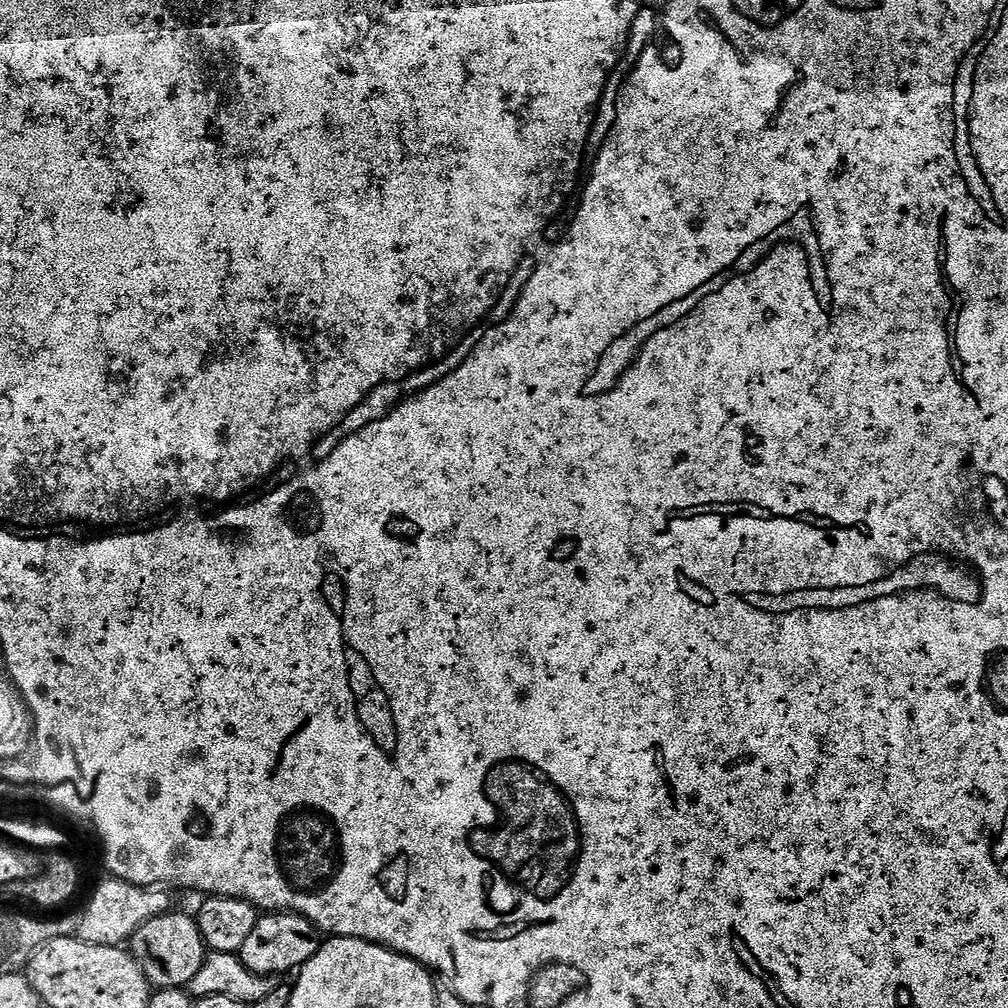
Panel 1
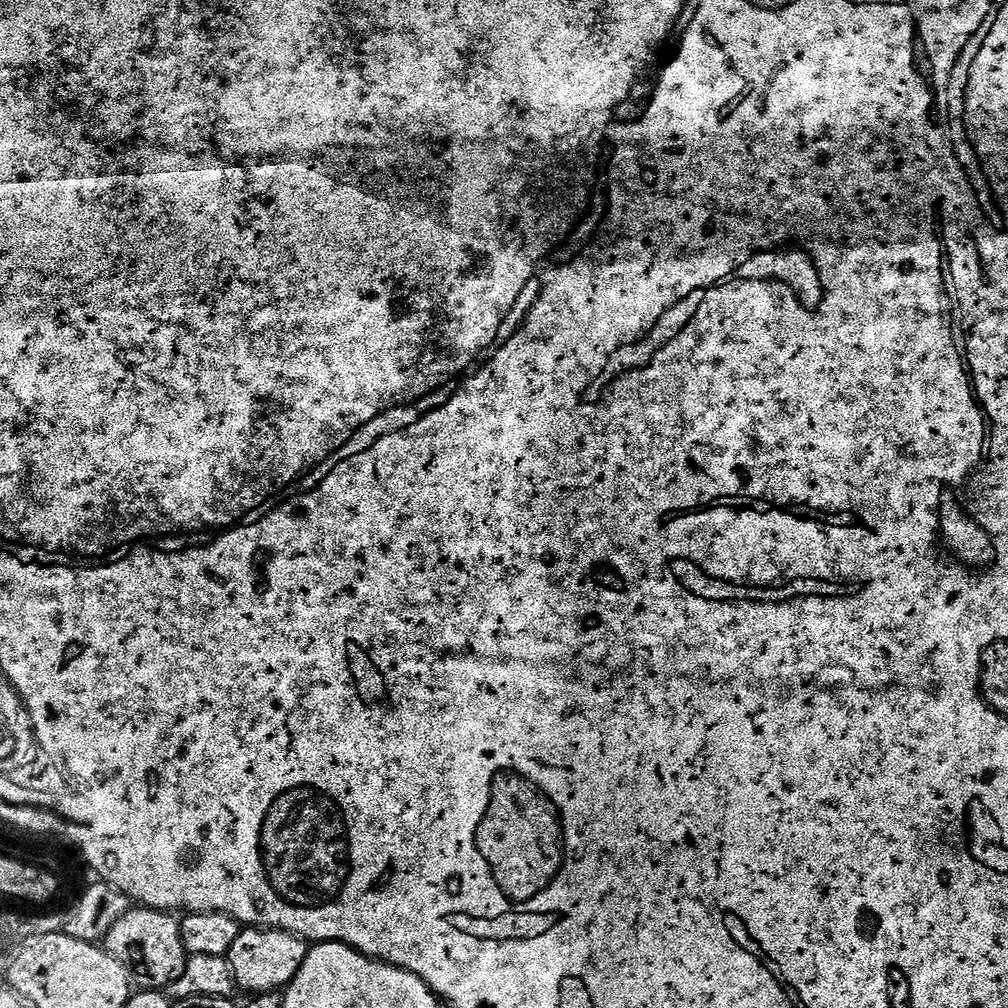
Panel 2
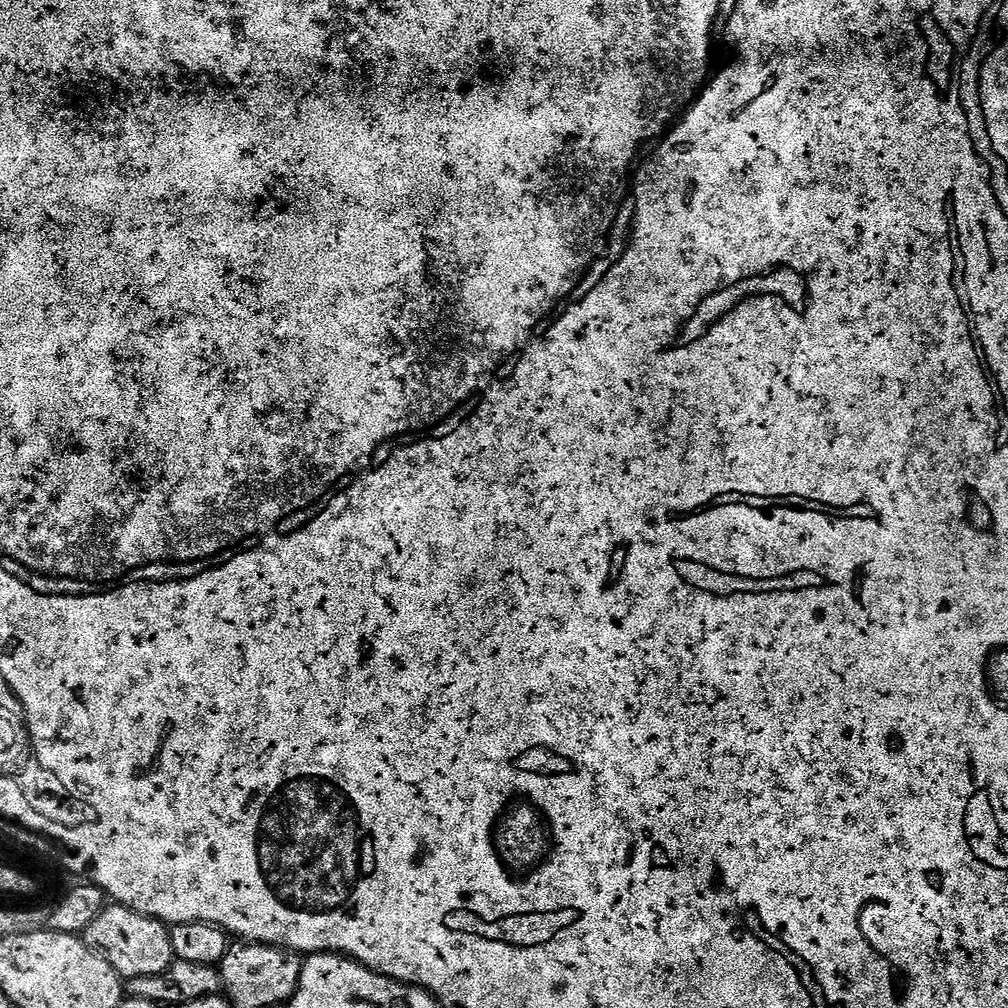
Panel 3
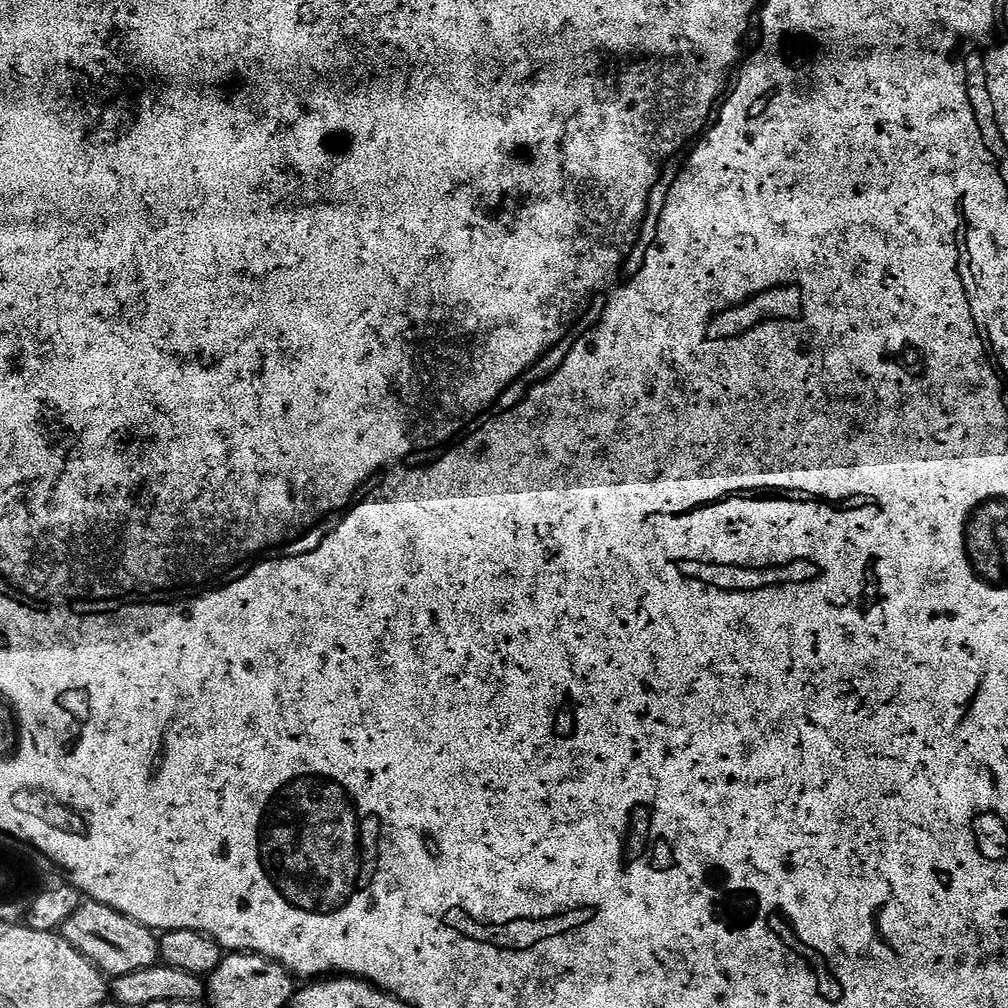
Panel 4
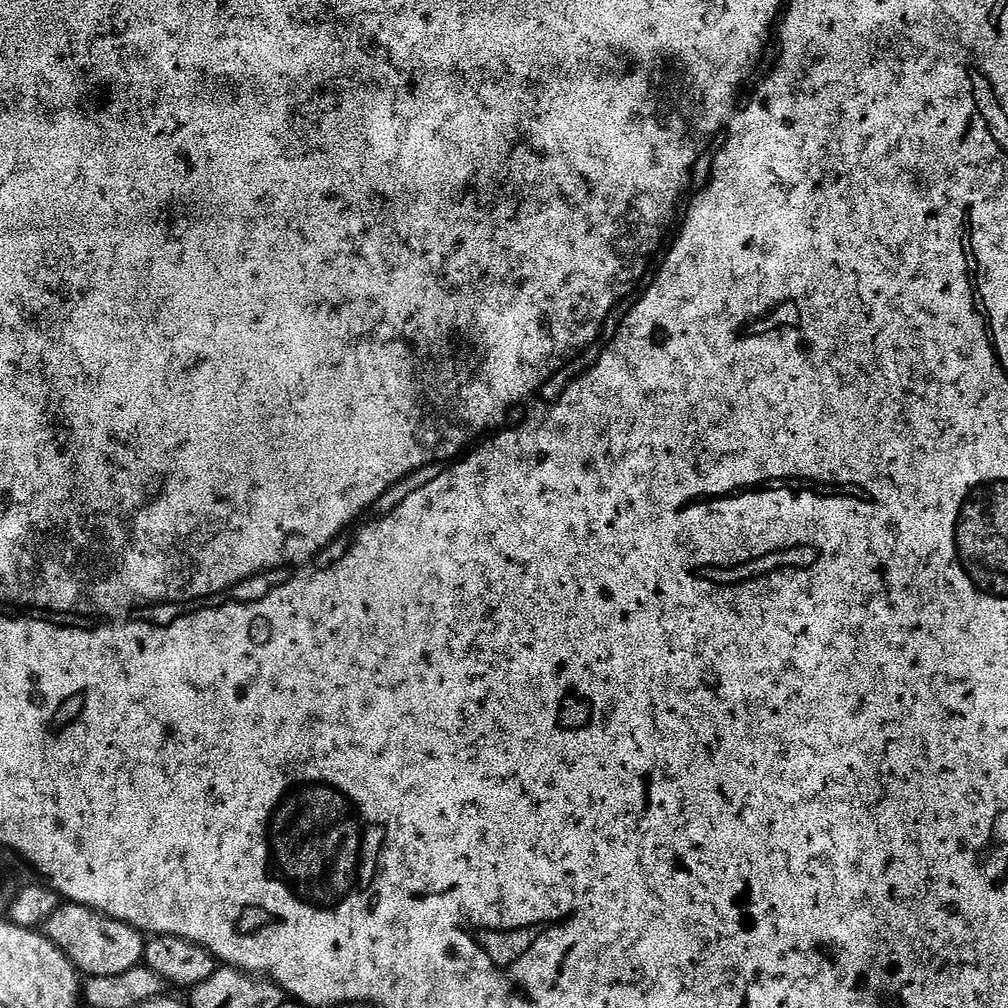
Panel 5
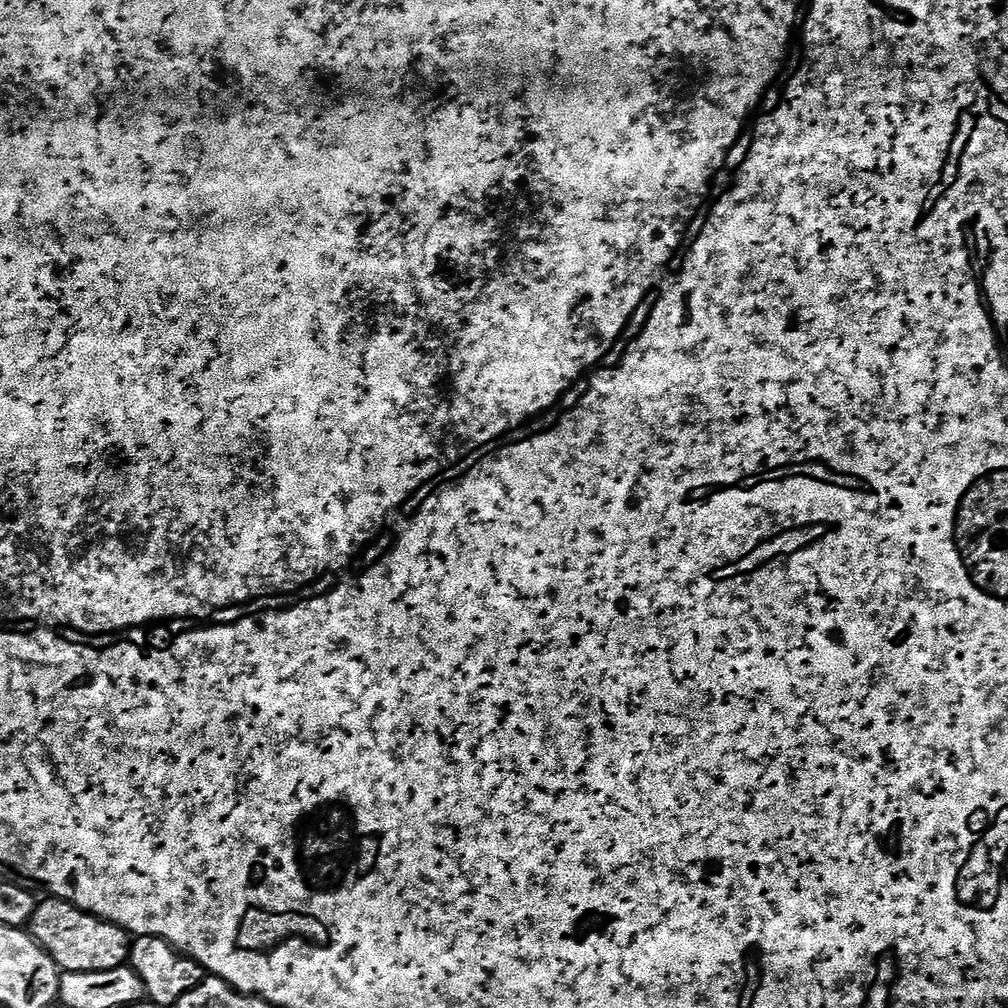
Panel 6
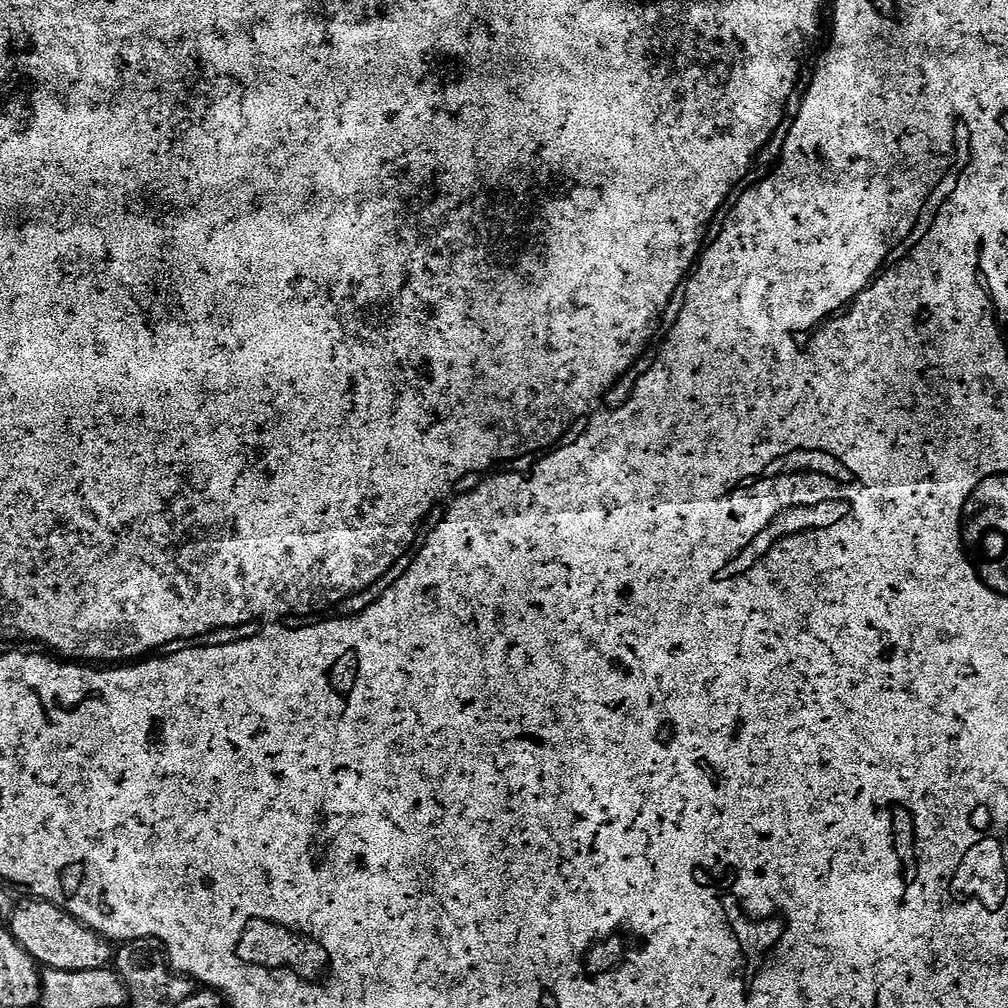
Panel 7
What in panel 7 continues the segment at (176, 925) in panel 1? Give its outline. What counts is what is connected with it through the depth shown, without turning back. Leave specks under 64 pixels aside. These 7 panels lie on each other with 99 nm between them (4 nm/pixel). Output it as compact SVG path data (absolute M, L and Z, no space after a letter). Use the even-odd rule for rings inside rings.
M27 898L20 900L12 911L10 931L12 937L30 954L37 965L54 970L98 970L113 963L114 948L104 937L99 936L93 928L87 928L78 918L66 910L54 906L45 900Z

